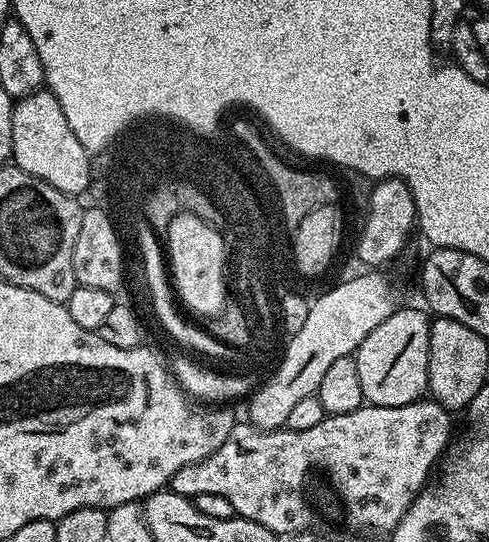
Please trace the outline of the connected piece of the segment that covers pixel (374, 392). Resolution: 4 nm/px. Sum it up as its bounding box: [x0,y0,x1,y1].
[354,306,431,408]

